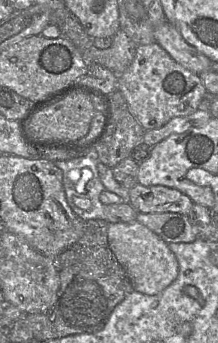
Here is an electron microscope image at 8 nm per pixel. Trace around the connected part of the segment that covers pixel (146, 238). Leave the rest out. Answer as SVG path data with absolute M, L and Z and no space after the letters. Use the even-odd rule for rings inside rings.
M138 221L109 223L108 244L124 268L132 288L142 294L155 295L168 287L178 275L178 261L168 244Z

